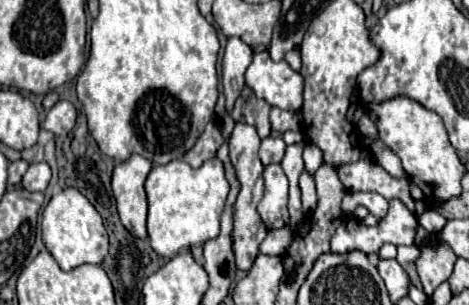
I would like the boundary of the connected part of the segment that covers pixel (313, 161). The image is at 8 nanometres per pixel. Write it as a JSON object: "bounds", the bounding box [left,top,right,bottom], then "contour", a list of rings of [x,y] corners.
{"bounds":[304,141,324,173],"contour":[[[306,141],[304,145],[304,165],[306,165],[306,171],[308,173],[314,173],[322,163],[324,163],[324,157],[322,157],[322,149],[316,147],[314,143]]]}

